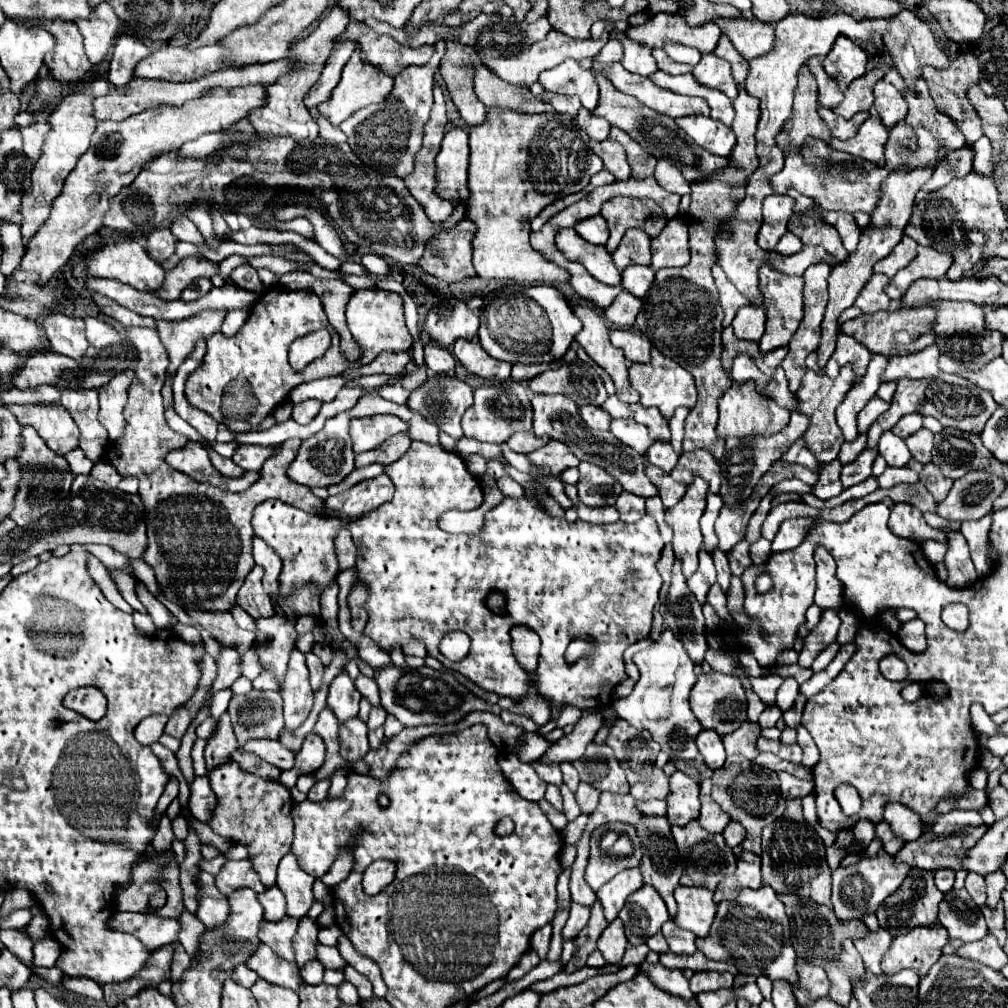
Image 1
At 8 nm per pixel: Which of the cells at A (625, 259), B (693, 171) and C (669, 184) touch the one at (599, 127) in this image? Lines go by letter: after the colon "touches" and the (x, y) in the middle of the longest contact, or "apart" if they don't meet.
A: apart
B: touches (602, 117)
C: apart

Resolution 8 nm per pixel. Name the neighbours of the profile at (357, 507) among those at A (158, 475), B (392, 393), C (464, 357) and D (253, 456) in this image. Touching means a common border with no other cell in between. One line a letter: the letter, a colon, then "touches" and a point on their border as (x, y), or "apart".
A: touches (325, 505)
B: apart
C: apart
D: apart

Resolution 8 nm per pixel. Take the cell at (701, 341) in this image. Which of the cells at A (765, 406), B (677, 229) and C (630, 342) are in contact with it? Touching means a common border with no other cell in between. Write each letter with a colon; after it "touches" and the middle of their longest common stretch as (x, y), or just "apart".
A: touches (717, 413)
B: touches (689, 249)
C: touches (644, 337)

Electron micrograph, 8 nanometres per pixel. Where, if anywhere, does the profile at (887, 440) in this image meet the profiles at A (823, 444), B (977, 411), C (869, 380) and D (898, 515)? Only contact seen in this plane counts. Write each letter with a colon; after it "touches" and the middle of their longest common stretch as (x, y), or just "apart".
A: apart
B: touches (880, 436)
C: apart
D: apart

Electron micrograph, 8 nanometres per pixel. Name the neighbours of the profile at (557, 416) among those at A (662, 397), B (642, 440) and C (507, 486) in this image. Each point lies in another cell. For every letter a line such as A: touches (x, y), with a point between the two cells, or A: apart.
A: apart
B: touches (625, 443)
C: apart

